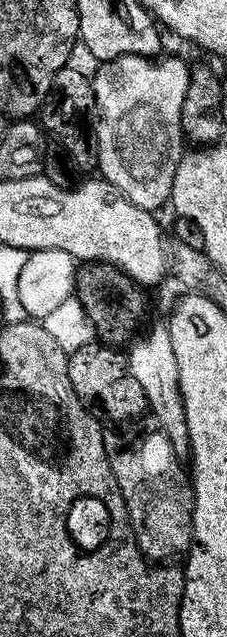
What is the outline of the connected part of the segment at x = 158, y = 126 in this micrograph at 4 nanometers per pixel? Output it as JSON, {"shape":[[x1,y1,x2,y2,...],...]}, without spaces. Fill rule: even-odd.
{"shape":[[160,56,158,59,150,57,119,57,115,61,104,61,98,66,99,70,93,73,93,84,95,88,95,109,99,113,99,122,93,125,94,141,99,148,98,172,102,180,107,181,119,193,120,198,133,202,137,207,148,211,156,211,162,205,166,206,171,200,173,191,173,175,177,175,179,160,185,152,185,134,181,127,181,103,185,103,185,91,191,82,191,70,188,62,183,62,179,57]]}

